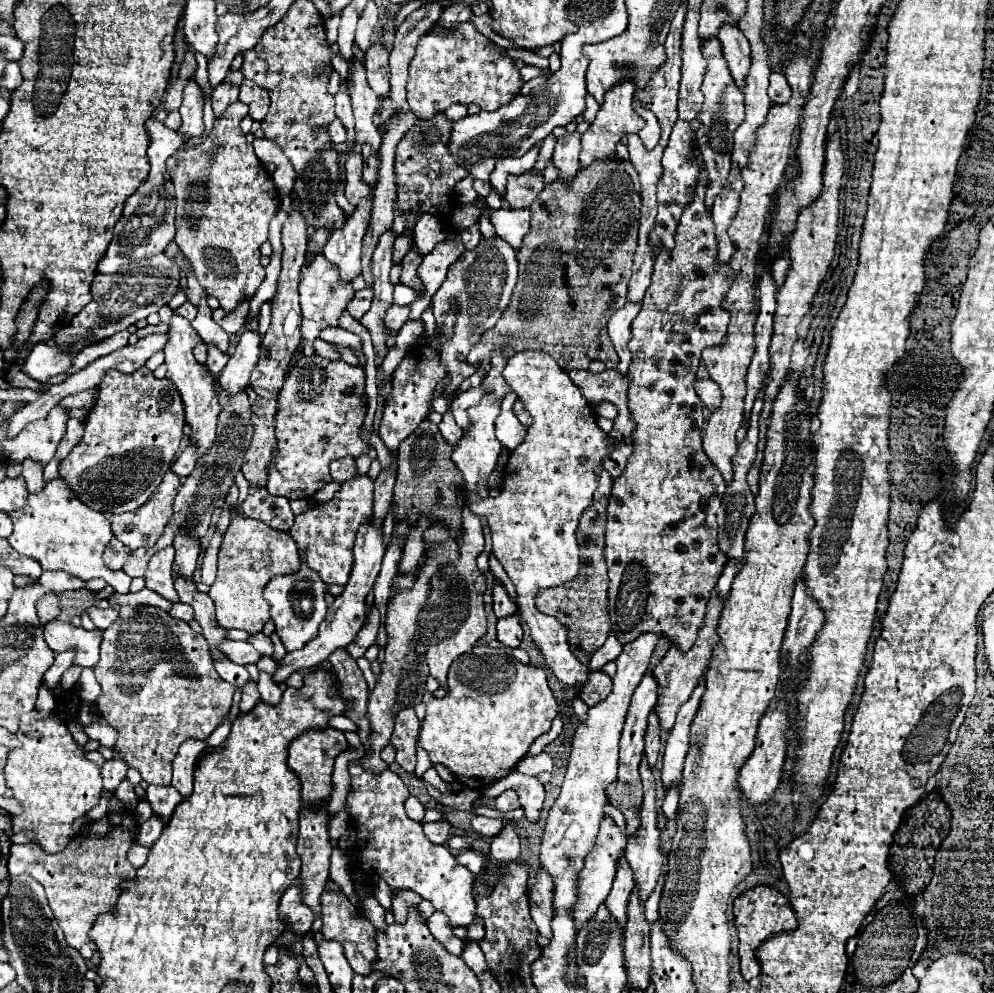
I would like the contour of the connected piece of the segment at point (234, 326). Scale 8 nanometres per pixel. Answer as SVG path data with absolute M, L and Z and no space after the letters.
M241 303L241 307L237 307L237 311L229 311L229 313L221 311L221 307L215 309L213 311L213 321L217 325L221 325L223 331L233 335L233 333L237 333L245 325L247 315L249 315L249 303Z

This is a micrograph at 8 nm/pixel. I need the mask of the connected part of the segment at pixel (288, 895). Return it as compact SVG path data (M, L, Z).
M291 885L283 893L279 911L281 911L281 919L287 921L289 929L295 935L305 935L311 929L313 919L315 919L313 911L305 903L301 903L301 887L299 885Z

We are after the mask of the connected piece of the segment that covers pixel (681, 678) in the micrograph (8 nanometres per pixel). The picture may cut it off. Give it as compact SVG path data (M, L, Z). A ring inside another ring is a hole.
M713 593L711 599L709 599L707 613L705 613L705 619L703 619L703 625L701 625L701 631L699 631L699 637L697 637L695 645L687 653L681 653L677 647L671 647L667 651L665 659L653 669L653 677L657 679L657 687L659 687L659 691L657 691L659 699L657 699L655 711L657 711L657 717L659 717L659 723L661 723L661 731L671 731L679 707L689 699L689 695L693 693L693 689L697 687L699 679L703 677L703 673L709 667L711 651L713 651L713 647L717 643L717 621L719 621L721 609L723 609L723 599L719 599Z

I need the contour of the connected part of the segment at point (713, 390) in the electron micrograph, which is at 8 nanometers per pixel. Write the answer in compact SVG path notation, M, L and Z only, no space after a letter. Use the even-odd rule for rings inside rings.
M695 377L693 385L695 385L695 391L697 391L699 399L703 401L703 405L713 413L721 403L721 389L717 387L717 383L713 383L713 379L709 379L709 377L703 377L703 379Z

